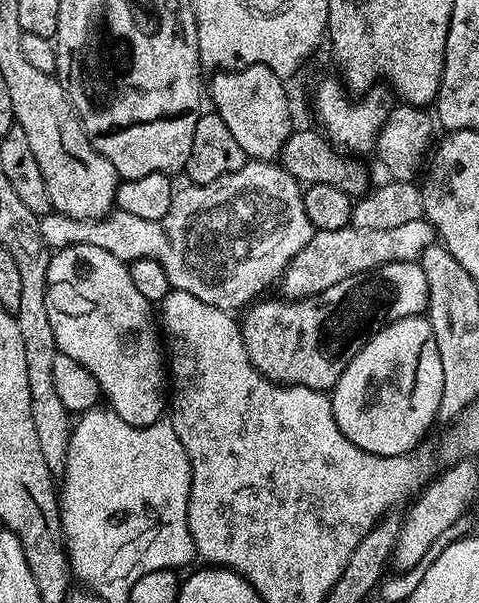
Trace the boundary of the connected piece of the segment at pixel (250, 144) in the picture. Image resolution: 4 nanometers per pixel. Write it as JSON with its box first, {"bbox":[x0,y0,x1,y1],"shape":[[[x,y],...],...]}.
{"bbox":[211,64,294,161],"shape":[[[261,64],[220,70],[212,80],[211,107],[226,122],[230,134],[242,146],[249,161],[275,161],[283,144],[294,131],[292,124],[292,104],[288,101],[288,92],[284,89],[285,81],[274,70]]]}

